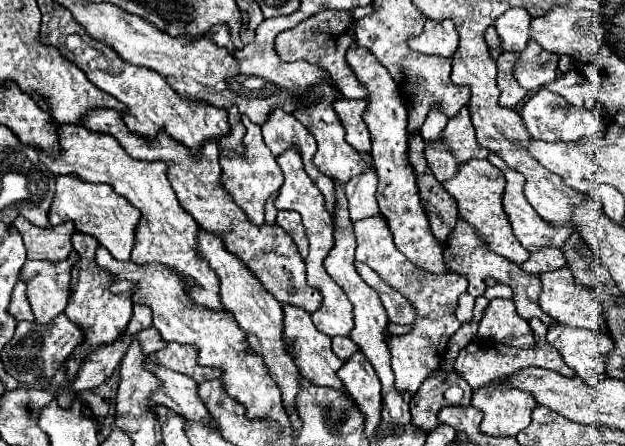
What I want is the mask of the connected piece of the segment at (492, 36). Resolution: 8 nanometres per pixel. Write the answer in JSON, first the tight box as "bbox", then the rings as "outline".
{"bbox":[486,27,504,59],"outline":[[[494,27],[486,29],[486,43],[488,43],[492,59],[498,59],[504,49],[502,49],[502,39],[500,39],[500,35],[498,35],[498,31]]]}

